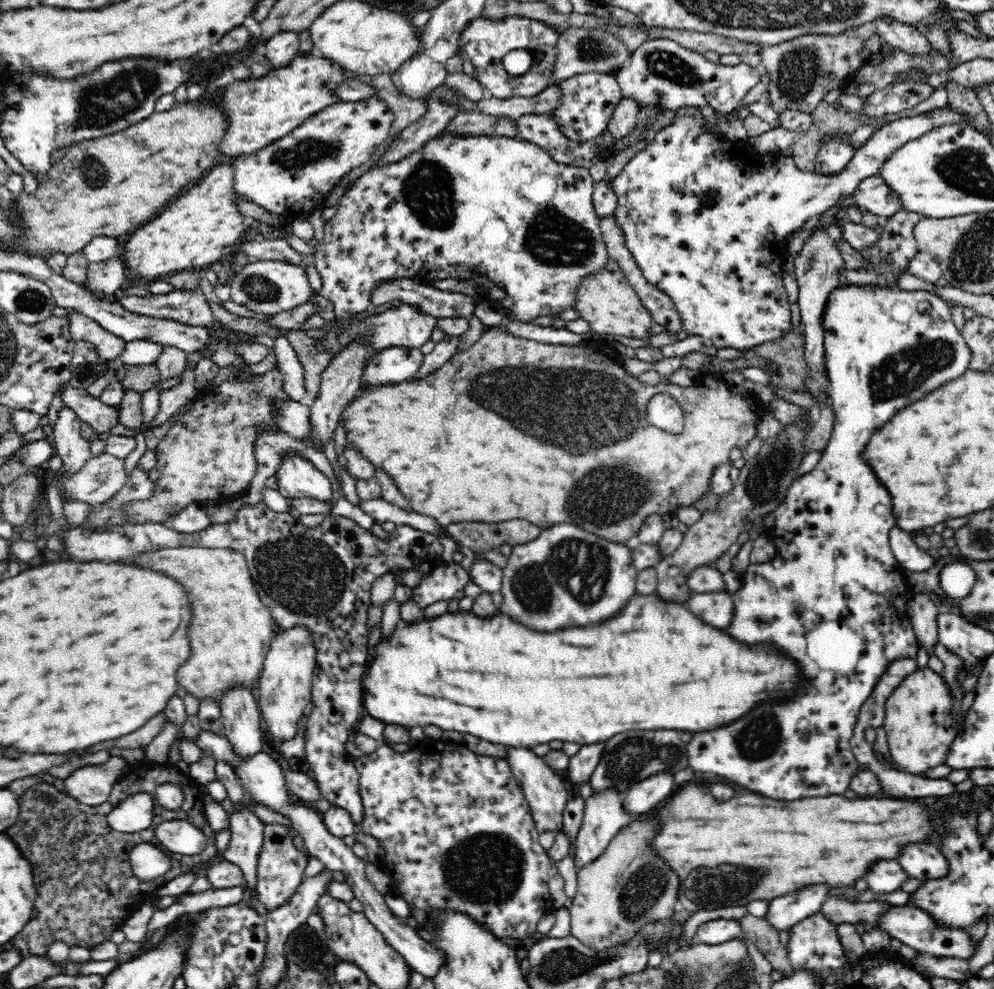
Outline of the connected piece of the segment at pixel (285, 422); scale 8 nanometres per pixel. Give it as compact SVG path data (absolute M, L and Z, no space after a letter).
M274 397L271 399L271 404L273 404L274 423L280 430L302 441L306 447L323 453L324 442L317 442L311 432L310 404L298 403L288 398L274 399Z

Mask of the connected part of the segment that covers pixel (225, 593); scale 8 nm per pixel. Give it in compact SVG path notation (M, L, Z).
M180 547L144 553L136 562L176 578L190 596L194 614L188 630L192 658L176 672L179 686L199 703L211 700L217 706L226 691L236 687L253 690L278 628L257 593L245 556L232 549Z

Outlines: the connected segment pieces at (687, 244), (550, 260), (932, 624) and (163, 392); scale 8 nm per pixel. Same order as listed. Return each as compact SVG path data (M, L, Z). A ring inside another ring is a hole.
M947 103L917 115L901 117L884 124L884 126L880 126L865 143L855 149L854 156L850 158L850 162L846 164L844 170L840 170L836 174L820 174L815 171L800 170L795 164L793 157L789 154L757 151L754 147L748 145L747 139L730 140L724 134L718 135L704 131L702 128L704 128L706 120L702 117L698 107L682 107L676 111L676 114L675 122L661 129L654 137L654 140L652 139L649 146L631 158L620 174L610 180L618 199L618 208L616 208L613 215L616 222L618 222L618 226L621 226L621 229L625 232L625 243L634 255L640 271L644 274L644 278L652 285L658 286L658 289L673 301L673 306L681 317L681 330L689 336L698 336L711 340L716 348L732 348L738 351L756 347L775 339L781 339L790 331L790 304L788 304L787 290L782 282L781 265L784 256L787 254L788 248L786 246L789 237L794 232L802 229L802 225L806 224L812 216L821 216L828 208L838 204L842 197L852 196L858 185L865 178L878 175L882 165L888 162L889 158L907 142L916 140L922 137L923 134L946 125L968 125L975 129L971 116L967 116L965 112L960 112L957 108Z
M492 135L434 137L418 152L402 157L394 164L374 167L350 185L337 206L337 212L325 221L322 244L317 246L314 255L311 256L324 283L322 290L319 291L320 295L334 303L336 317L344 317L366 311L370 304L370 292L380 282L400 278L423 282L454 279L457 282L474 283L481 291L478 303L493 305L501 315L516 318L523 323L530 323L538 317L560 315L574 308L582 282L594 274L604 272L609 264L610 258L600 228L602 218L596 214L593 205L594 184L589 169L560 164L547 150L532 142Z
M912 595L908 603L908 614L910 615L913 631L917 636L920 648L924 649L928 656L934 656L934 648L939 648L939 636L936 626L938 607L932 605L932 601L926 595Z
M185 369L180 376L180 382L169 389L160 388L159 391L160 410L153 418L151 427L159 426L164 423L171 415L177 413L188 403L200 395L194 384L194 371Z

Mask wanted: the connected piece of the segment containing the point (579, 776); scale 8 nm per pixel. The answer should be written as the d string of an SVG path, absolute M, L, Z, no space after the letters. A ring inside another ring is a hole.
M600 742L592 745L582 745L575 756L569 758L569 764L563 777L573 785L581 786L590 780L596 765L600 762L605 744Z

